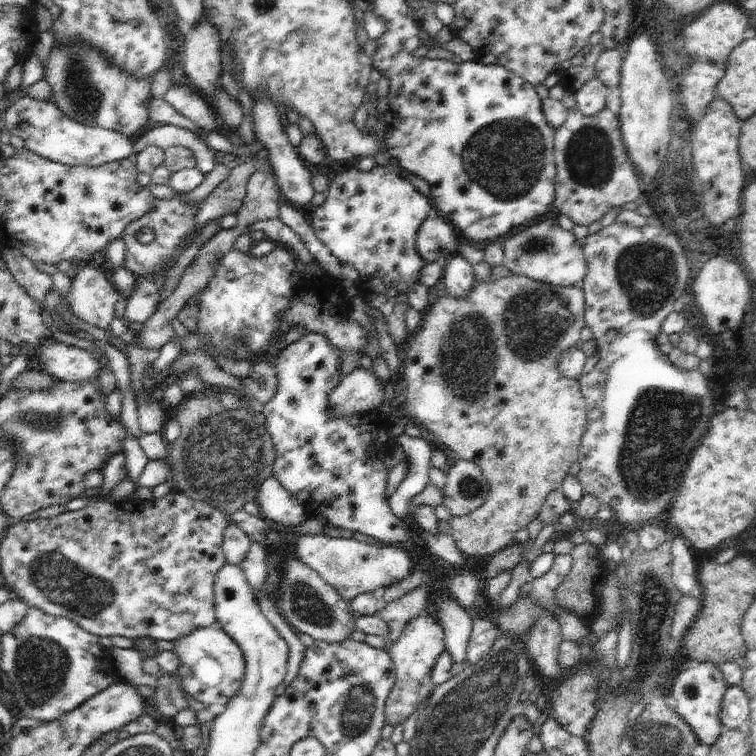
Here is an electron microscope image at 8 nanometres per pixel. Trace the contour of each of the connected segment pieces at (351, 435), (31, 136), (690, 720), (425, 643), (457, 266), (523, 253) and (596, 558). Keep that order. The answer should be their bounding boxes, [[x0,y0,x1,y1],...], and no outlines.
[[259,334,411,544],[5,96,135,168],[669,662,727,746],[385,612,443,728],[441,254,473,296],[501,220,587,288],[553,542,615,628]]

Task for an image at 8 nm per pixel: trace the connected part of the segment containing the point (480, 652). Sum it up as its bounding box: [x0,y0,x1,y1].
[467,618,503,666]

